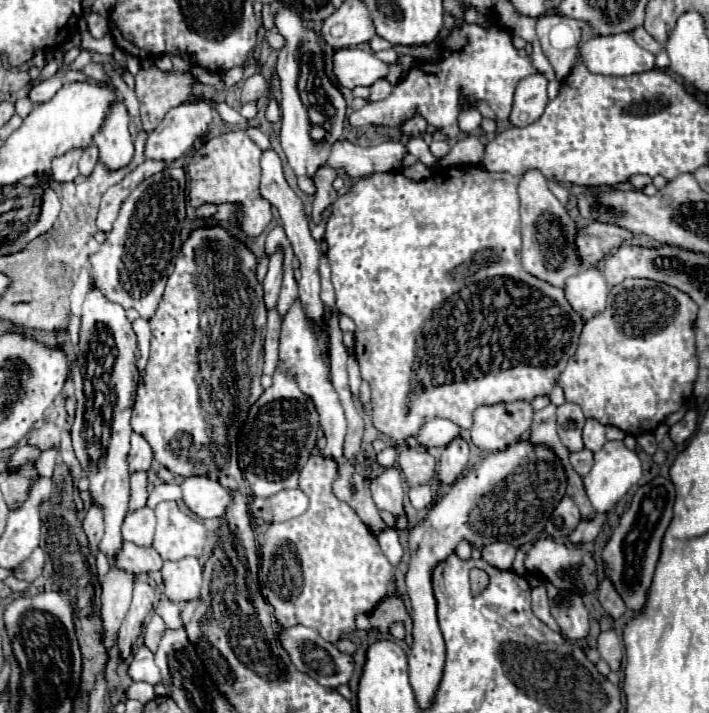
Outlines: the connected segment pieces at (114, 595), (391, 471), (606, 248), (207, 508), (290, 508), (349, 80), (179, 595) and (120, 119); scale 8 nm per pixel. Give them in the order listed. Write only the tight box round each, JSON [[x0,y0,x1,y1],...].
[[101,567,135,647],[371,467,407,529],[575,221,637,265],[181,477,233,519],[251,487,309,523],[333,47,389,89],[161,559,201,603],[93,101,133,171]]

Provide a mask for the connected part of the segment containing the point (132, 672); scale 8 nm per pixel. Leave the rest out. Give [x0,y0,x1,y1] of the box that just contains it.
[127,645,161,683]

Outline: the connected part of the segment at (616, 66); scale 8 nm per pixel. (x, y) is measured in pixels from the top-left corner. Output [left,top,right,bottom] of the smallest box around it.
[579,33,655,75]

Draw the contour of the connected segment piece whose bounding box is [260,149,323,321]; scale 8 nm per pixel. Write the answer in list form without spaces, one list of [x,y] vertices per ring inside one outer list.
[[[271,149],[271,151],[265,151],[260,161],[261,166],[261,197],[267,199],[269,203],[277,205],[279,209],[279,215],[281,215],[281,221],[283,221],[283,229],[289,231],[289,243],[291,243],[291,249],[295,253],[295,257],[299,259],[301,263],[301,281],[299,281],[299,301],[303,305],[303,309],[307,311],[307,315],[313,319],[313,321],[319,321],[323,317],[323,301],[319,299],[319,243],[311,237],[311,229],[309,229],[309,221],[307,221],[307,215],[303,211],[303,201],[293,193],[293,189],[287,185],[285,177],[283,177],[283,169],[281,169],[281,159],[277,157],[277,153]]]

